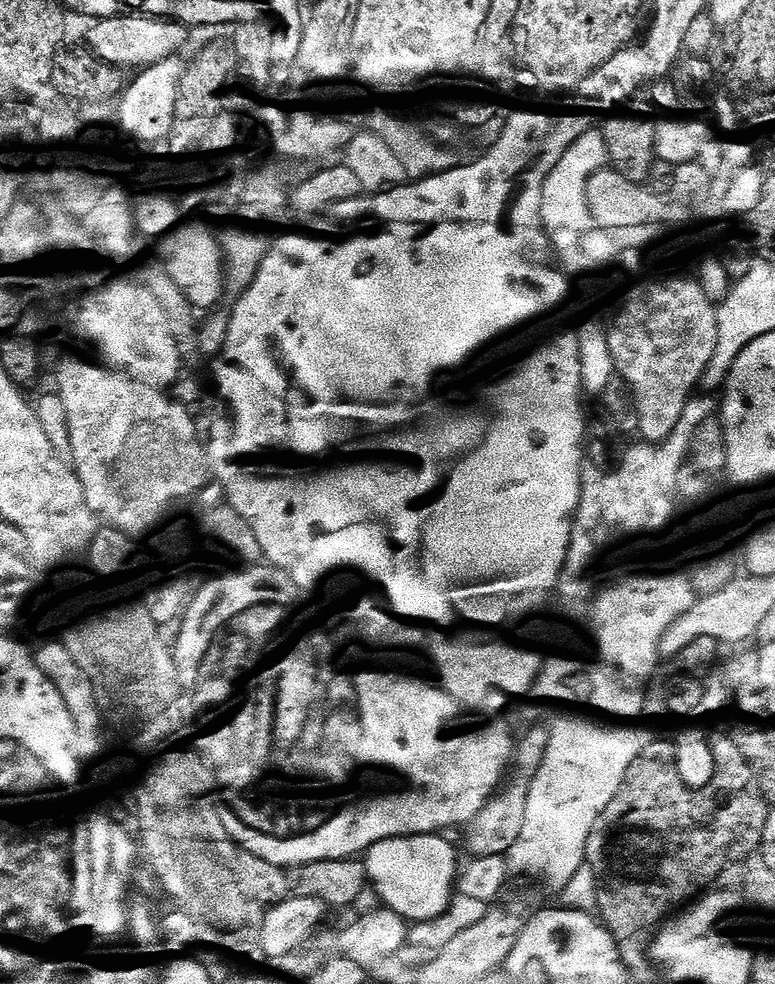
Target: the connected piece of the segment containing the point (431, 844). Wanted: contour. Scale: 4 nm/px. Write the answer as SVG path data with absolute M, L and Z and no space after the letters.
M440 834L422 836L393 836L391 840L378 842L366 853L367 879L381 896L383 903L409 922L432 920L442 915L454 897L454 885L458 879L456 852Z

